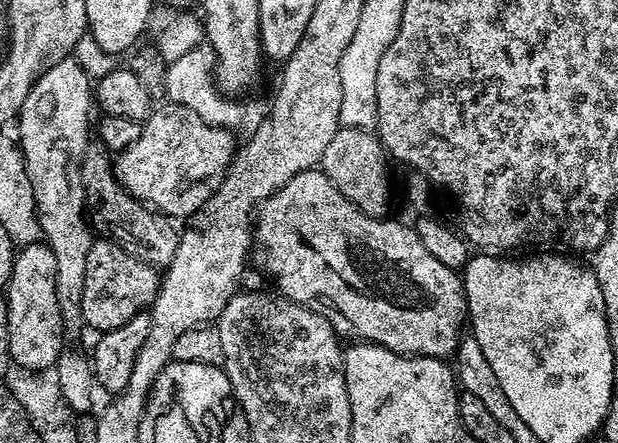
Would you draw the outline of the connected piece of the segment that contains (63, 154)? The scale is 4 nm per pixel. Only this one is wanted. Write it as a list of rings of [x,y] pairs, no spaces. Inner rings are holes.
[[[70,56],[39,71],[30,91],[21,100],[17,113],[18,128],[22,131],[20,149],[26,159],[30,182],[38,192],[35,206],[44,231],[54,228],[54,224],[66,224],[66,228],[74,224],[74,232],[86,232],[87,228],[82,228],[82,217],[88,214],[88,191],[82,181],[79,157],[88,144],[86,131],[92,128],[90,104],[92,108],[92,77]]]

